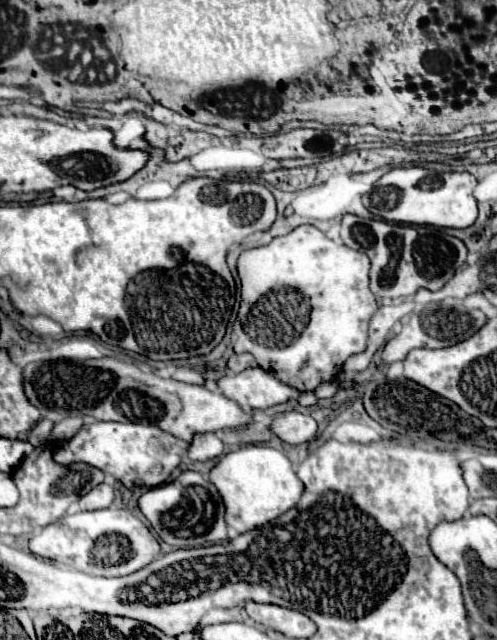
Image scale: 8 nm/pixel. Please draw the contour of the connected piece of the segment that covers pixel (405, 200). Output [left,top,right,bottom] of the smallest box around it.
[364,167,478,229]

